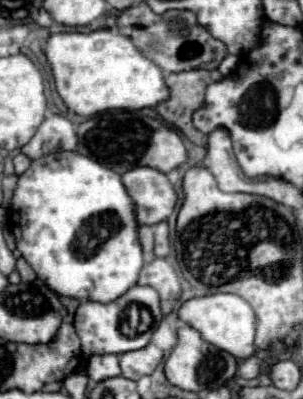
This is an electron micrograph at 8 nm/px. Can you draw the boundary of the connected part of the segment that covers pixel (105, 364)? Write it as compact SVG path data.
M103 354L103 356L91 356L87 360L87 376L93 382L101 382L105 378L121 376L119 360L115 354Z

